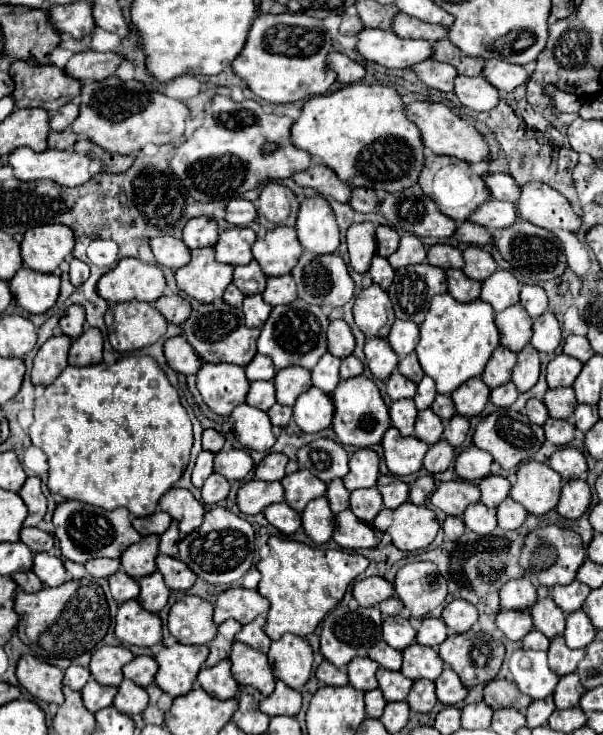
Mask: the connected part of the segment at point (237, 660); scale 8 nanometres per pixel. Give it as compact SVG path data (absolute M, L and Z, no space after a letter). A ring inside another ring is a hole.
M235 641L233 643L233 651L231 651L231 673L235 677L235 681L239 685L251 685L255 689L259 689L265 697L273 693L275 689L275 677L273 671L267 663L267 655Z

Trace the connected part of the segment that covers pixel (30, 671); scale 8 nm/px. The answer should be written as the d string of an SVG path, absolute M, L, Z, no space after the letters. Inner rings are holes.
M23 655L17 663L17 679L37 701L57 703L57 705L63 703L61 669L49 663L43 663L33 655Z

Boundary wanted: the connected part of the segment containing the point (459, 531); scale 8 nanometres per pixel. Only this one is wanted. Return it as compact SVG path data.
M447 517L443 523L443 531L449 541L457 541L465 533L465 523L461 517Z

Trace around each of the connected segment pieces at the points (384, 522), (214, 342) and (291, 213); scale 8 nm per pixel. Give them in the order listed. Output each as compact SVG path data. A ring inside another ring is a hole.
M405 501L397 509L383 509L373 527L389 533L397 549L419 551L431 545L439 531L439 521L431 509Z
M225 301L201 305L197 311L193 311L183 325L183 335L207 363L235 363L239 367L245 367L257 355L255 343L259 329L247 327L241 309L233 309L231 313L231 305L227 305Z
M267 183L259 197L259 217L271 225L295 225L299 203L295 193L279 183Z

